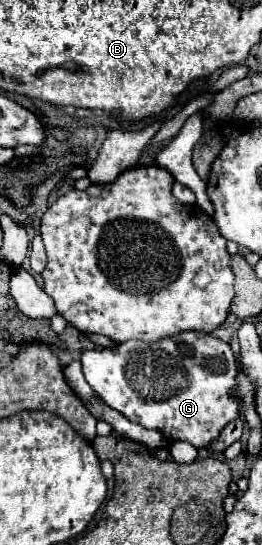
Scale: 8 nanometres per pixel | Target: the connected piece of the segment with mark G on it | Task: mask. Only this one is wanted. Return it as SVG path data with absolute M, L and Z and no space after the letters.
M187 331L157 343L125 341L113 349L83 351L81 365L85 379L109 407L117 409L133 423L161 431L171 441L187 441L197 449L207 447L213 439L219 437L221 429L229 421L239 417L239 405L229 397L229 389L235 387L237 373L233 351L229 343L213 337L211 333Z

